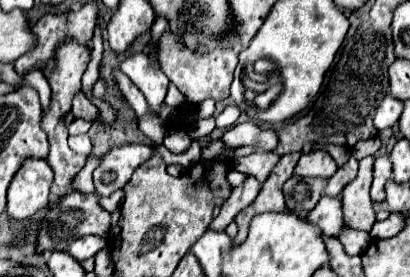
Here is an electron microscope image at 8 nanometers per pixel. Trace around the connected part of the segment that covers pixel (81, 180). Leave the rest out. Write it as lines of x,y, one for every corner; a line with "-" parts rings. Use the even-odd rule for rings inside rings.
87,156
87,164
79,170
79,174
75,176
75,180
71,182
73,190
79,190
79,192
95,192
93,188
93,180
91,180
91,174
93,170
97,168
97,164
103,160
103,156

